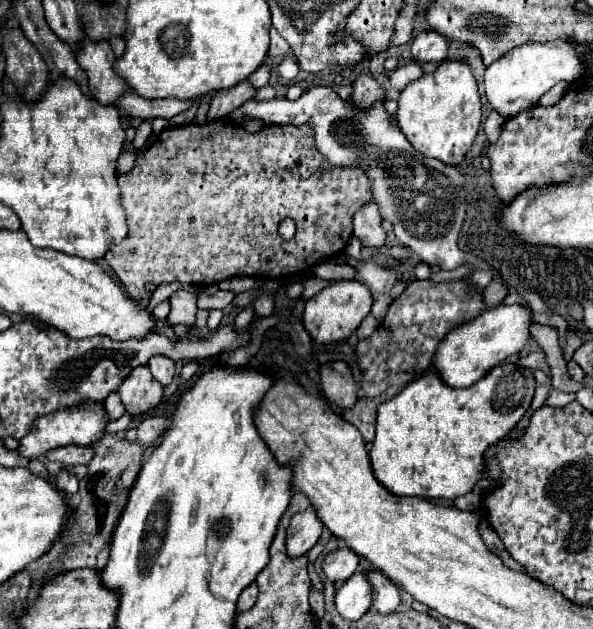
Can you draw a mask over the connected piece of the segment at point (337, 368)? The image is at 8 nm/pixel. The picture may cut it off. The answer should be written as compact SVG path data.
M328 363L320 371L322 375L322 391L326 399L340 409L352 409L354 403L358 401L360 387L356 385L352 371L346 363Z

